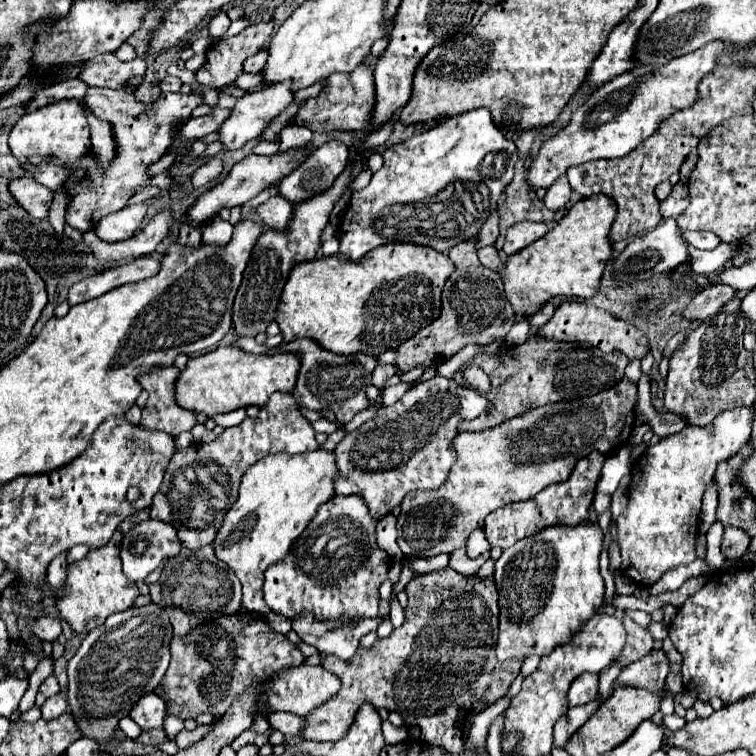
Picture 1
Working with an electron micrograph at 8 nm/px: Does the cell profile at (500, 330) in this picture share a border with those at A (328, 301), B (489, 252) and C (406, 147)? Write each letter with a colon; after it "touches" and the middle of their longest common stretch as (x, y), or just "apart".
A: touches (440, 302)
B: touches (484, 265)
C: touches (459, 243)

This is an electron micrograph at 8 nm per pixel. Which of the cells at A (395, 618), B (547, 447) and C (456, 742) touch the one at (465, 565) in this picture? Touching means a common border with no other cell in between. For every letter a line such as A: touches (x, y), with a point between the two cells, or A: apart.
A: apart
B: touches (456, 549)
C: touches (459, 572)

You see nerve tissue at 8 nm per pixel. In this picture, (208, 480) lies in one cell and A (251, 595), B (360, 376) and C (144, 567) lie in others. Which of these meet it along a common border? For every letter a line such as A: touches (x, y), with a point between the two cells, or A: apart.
A: touches (246, 471)
B: touches (294, 397)
C: touches (171, 525)

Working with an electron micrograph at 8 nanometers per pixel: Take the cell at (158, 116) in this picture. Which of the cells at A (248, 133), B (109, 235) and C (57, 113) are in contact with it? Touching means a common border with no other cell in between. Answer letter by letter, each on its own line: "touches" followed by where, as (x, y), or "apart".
A: apart
B: touches (108, 215)
C: touches (77, 160)

